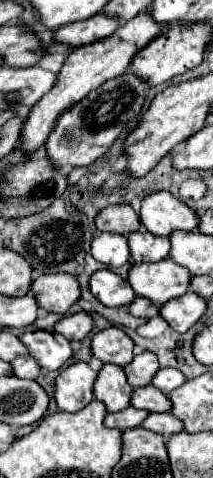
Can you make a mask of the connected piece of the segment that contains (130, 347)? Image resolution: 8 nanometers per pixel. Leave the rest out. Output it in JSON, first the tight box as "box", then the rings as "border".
{"box":[92,327,134,367],"border":[[[108,327],[92,337],[92,355],[98,357],[102,363],[124,367],[134,357],[134,343],[122,329]]]}

